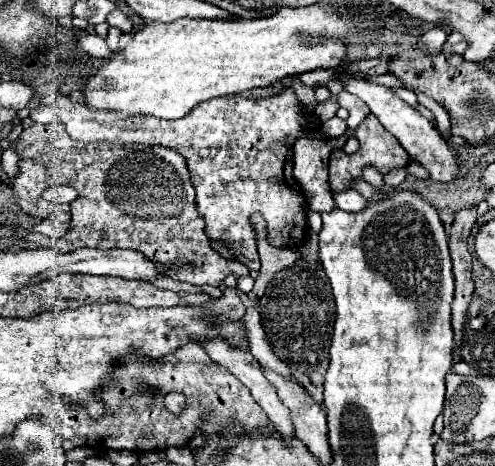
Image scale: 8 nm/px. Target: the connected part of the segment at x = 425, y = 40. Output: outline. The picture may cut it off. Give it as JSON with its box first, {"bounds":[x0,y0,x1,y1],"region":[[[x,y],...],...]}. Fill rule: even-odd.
{"bounds":[420,26,448,52],"region":[[[434,26],[434,28],[426,30],[426,32],[420,36],[420,40],[422,40],[422,44],[424,44],[430,52],[438,52],[438,50],[442,48],[446,36],[448,36],[448,34],[444,32],[442,26]]]}

